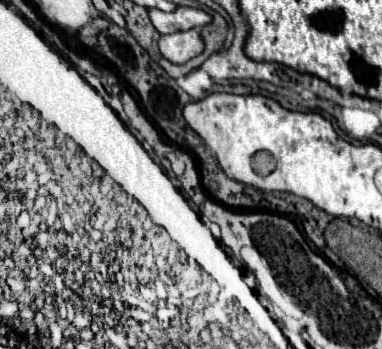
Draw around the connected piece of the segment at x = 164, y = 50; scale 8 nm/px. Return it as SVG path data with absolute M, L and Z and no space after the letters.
M188 29L188 31L160 35L158 49L168 61L180 65L180 63L186 63L192 57L196 57L204 49L204 43L196 29Z

